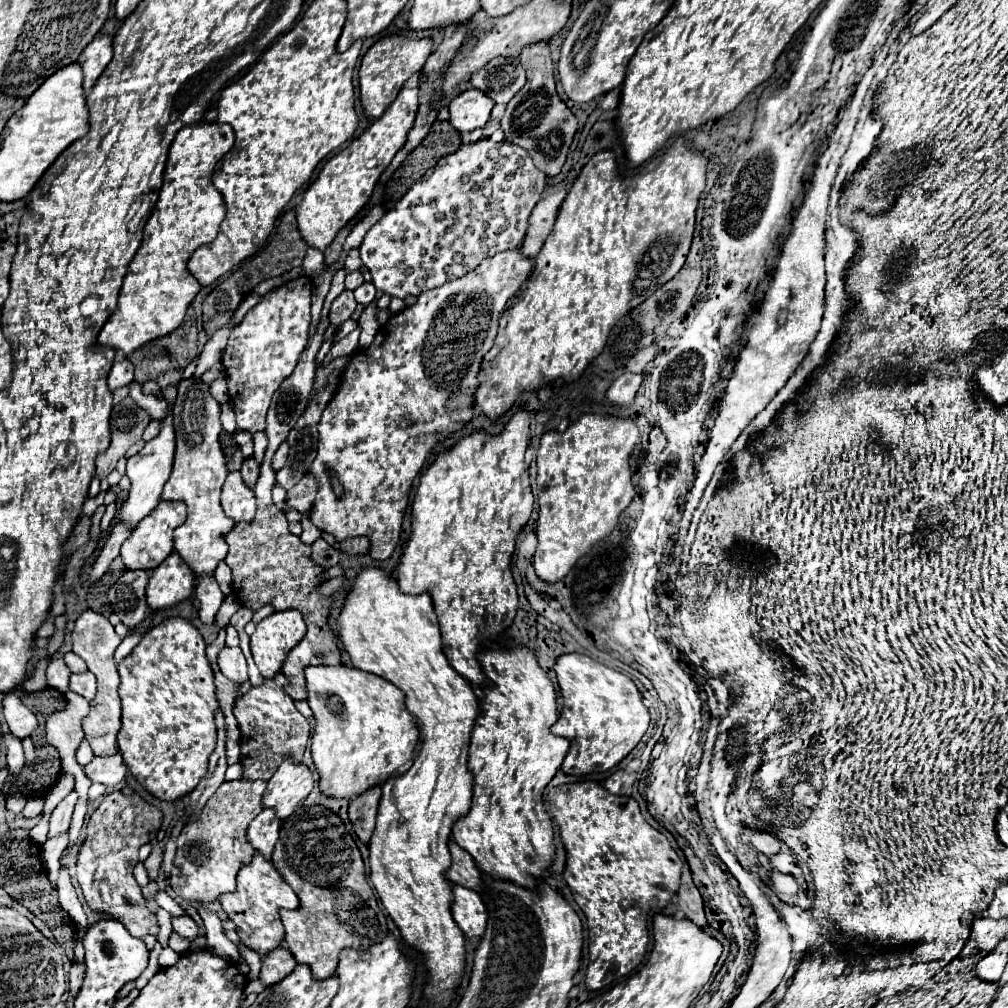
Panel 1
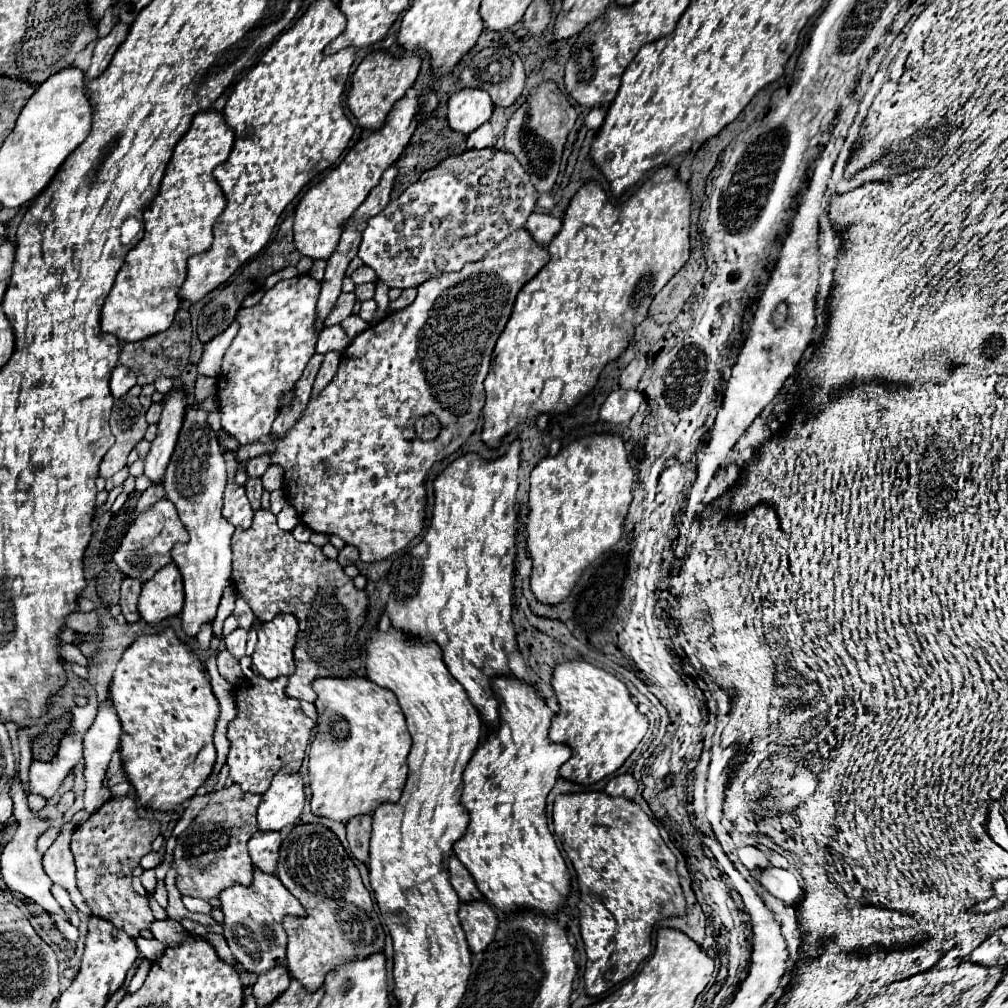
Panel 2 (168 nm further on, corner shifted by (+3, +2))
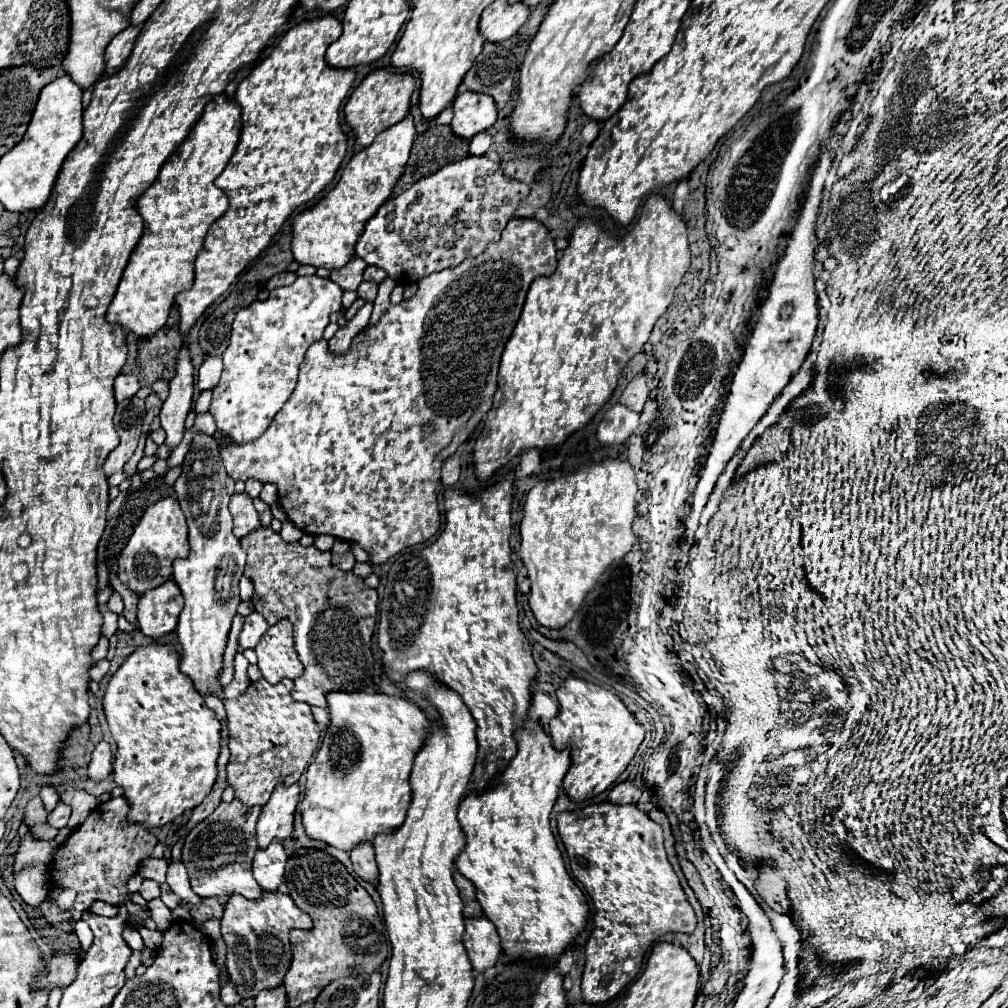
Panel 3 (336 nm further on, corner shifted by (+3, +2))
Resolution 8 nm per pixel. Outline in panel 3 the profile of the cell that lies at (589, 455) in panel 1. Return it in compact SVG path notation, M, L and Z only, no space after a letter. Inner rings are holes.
M605 460L599 464L583 466L571 478L561 478L553 482L539 482L529 494L525 504L525 518L521 522L521 548L519 556L529 572L531 592L529 608L541 626L551 630L563 628L575 612L581 608L585 596L597 586L601 574L615 562L625 558L635 544L635 534L631 530L635 512L635 472L629 462Z

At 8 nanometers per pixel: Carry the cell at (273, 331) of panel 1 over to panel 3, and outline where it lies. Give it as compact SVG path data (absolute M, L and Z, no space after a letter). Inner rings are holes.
M297 278L291 286L271 290L267 300L257 300L237 312L231 340L223 354L223 374L219 384L213 388L213 402L209 408L221 432L231 436L235 442L251 442L267 430L275 414L283 408L297 386L297 372L307 348L313 342L321 340L323 330L329 324L329 316L333 312L339 312L341 294L343 290L329 278Z

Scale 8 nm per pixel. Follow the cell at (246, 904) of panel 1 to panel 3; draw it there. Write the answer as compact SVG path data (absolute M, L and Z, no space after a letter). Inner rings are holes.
M263 892L259 900L247 900L239 894L229 896L225 914L221 918L221 934L227 944L227 972L229 980L241 998L255 998L261 990L277 988L291 966L289 930L311 930L313 920L295 906L291 896L281 892Z

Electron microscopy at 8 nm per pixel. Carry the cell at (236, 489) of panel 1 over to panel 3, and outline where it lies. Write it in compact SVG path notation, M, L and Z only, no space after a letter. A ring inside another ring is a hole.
M233 494L233 496L231 496L229 510L231 510L233 522L235 522L233 534L235 534L237 538L243 538L243 536L251 534L251 530L261 528L259 514L257 514L257 510L255 510L255 506L253 506L253 500L251 500L247 494Z

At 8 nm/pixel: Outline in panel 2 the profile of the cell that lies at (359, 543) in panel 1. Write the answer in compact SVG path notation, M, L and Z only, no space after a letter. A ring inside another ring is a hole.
M345 546L343 550L339 550L339 558L337 558L337 562L341 564L341 566L349 566L349 564L355 564L359 560L359 550L355 548L355 546Z

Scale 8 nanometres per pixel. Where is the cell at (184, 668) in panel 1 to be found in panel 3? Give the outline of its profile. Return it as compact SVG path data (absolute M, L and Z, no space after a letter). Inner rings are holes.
M139 646L113 674L103 696L103 712L107 716L111 736L117 742L113 776L129 802L131 810L127 820L131 824L165 826L205 800L217 778L221 724L215 722L215 714L205 706L205 700L195 690L191 678L179 670L179 654L175 646Z

